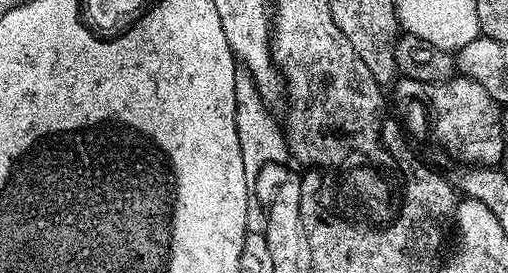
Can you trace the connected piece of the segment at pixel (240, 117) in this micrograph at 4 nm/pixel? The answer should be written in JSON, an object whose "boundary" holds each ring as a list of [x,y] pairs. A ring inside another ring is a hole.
{"boundary":[[[239,72],[235,75],[235,123],[237,140],[241,144],[241,160],[245,164],[245,184],[247,185],[247,228],[253,234],[266,234],[267,207],[271,205],[272,187],[263,186],[270,168],[287,166],[289,151],[284,133],[271,123],[267,115],[268,107],[257,92],[251,75]]]}

